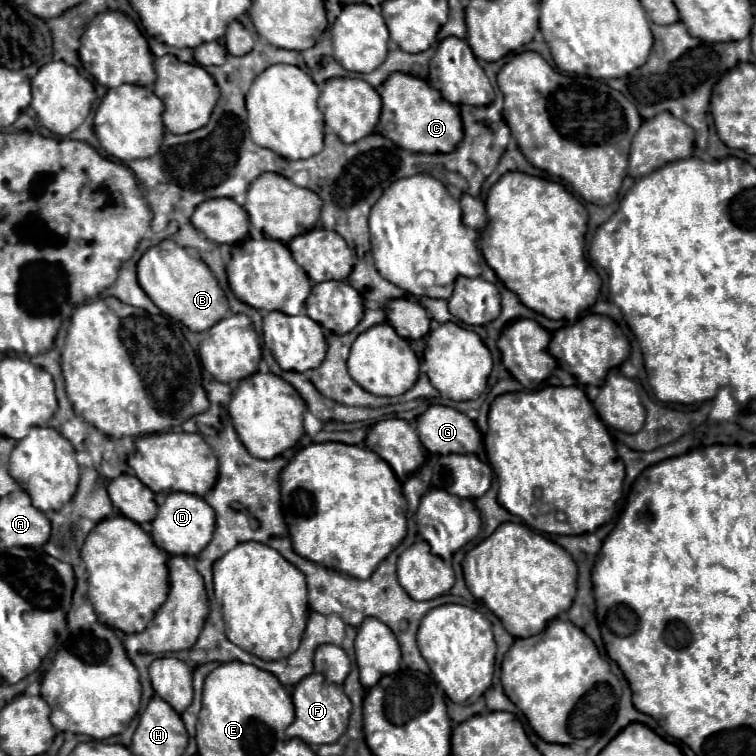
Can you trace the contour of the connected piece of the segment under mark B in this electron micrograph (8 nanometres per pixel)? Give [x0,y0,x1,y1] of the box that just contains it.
[137,240,230,332]

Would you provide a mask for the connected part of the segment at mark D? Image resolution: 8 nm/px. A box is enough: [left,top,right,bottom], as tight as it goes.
[152,494,216,556]

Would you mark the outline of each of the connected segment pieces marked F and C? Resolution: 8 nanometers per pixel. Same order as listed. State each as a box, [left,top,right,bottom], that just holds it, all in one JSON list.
[[286,672,352,746],[376,74,462,152]]

